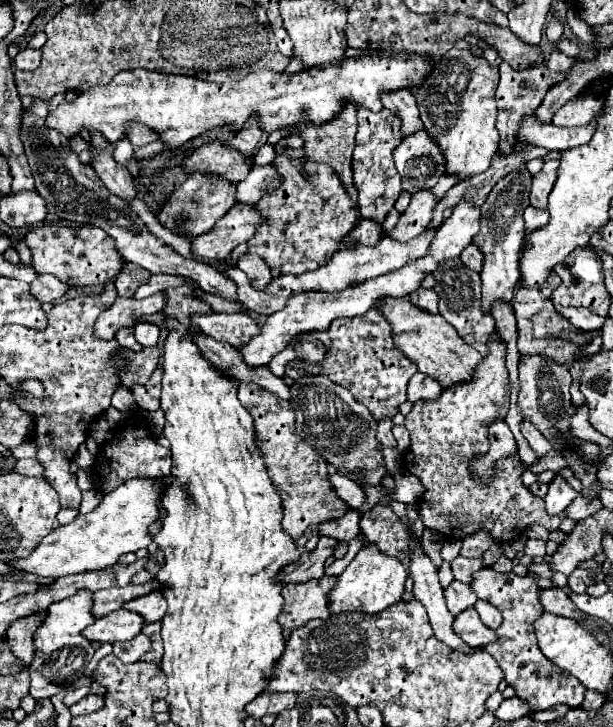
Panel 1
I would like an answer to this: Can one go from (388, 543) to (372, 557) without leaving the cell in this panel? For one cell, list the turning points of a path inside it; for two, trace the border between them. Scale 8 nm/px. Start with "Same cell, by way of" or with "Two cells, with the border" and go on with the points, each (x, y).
Two cells, with the border (369, 543), (374, 543), (383, 553), (391, 555), (391, 557), (396, 557), (397, 559), (400, 559), (403, 562), (405, 569), (408, 570)

